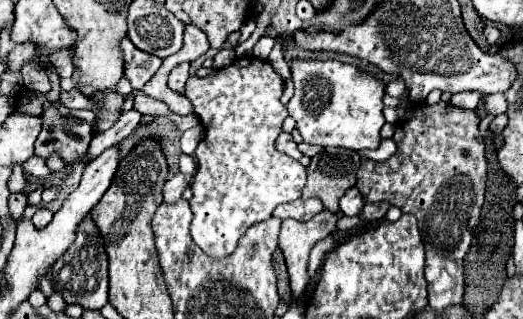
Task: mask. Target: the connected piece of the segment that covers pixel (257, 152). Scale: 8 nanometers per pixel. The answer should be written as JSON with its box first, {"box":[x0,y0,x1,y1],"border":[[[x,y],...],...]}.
{"box":[185,59,305,257],"border":[[[235,59],[209,77],[191,75],[185,97],[193,103],[195,115],[205,127],[205,139],[195,149],[197,173],[193,177],[191,237],[211,257],[227,257],[235,251],[243,233],[257,221],[271,217],[279,203],[301,197],[305,167],[279,153],[275,139],[287,109],[281,103],[283,79],[263,59]]]}

